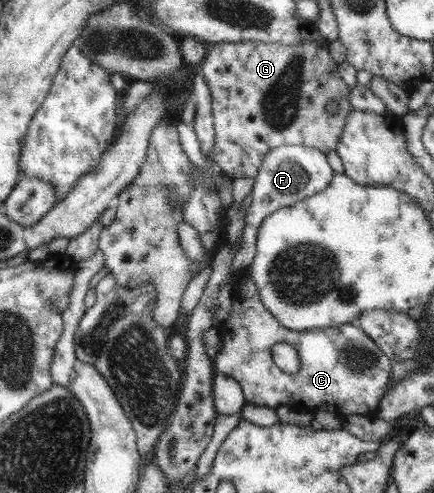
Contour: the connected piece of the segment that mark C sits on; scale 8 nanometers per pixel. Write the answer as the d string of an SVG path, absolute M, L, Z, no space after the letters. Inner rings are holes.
M241 272L241 280L236 281L234 290L238 290L238 292L232 295L231 315L228 318L227 327L223 331L223 335L227 335L231 341L222 341L223 345L213 359L214 371L215 373L225 373L226 376L239 382L247 404L270 408L289 405L306 412L327 411L327 413L333 413L341 421L353 415L369 416L375 413L379 402L388 389L389 381L391 381L393 362L356 323L341 324L323 329L287 329L265 308L260 296L254 292L256 287L250 274ZM275 343L289 343L291 347L295 347L302 364L299 372L293 374L283 372L273 362L271 347Z

